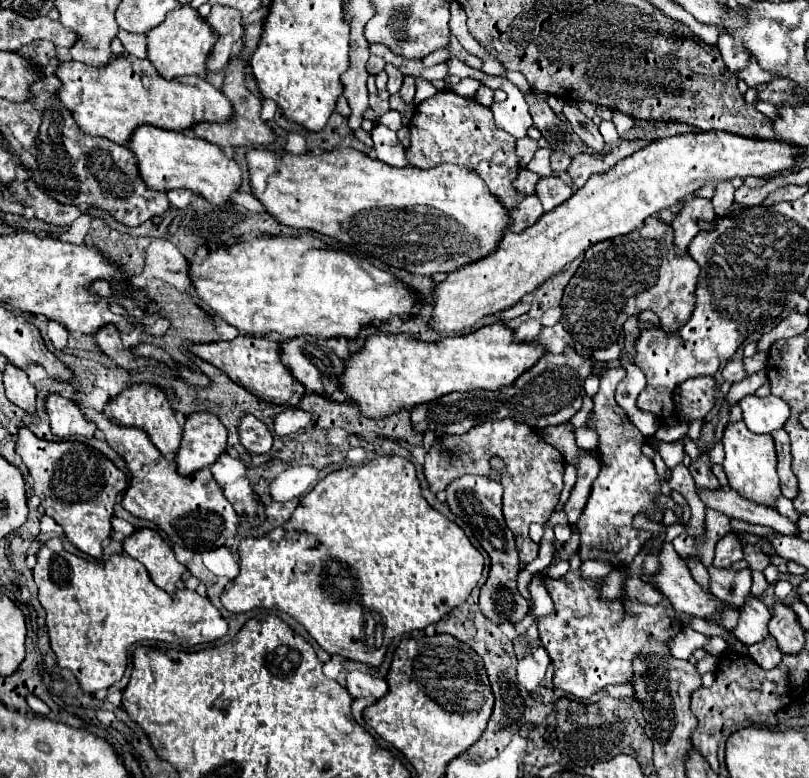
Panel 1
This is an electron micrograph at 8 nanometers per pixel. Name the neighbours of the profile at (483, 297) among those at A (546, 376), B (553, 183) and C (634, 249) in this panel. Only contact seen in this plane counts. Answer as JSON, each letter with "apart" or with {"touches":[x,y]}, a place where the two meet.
{"A":"apart","B":{"touches":[560,203]},"C":{"touches":[622,234]}}

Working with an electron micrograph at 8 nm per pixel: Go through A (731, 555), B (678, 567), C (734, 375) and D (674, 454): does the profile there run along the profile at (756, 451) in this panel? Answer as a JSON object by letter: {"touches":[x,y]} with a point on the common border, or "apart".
{"A":"apart","B":"apart","C":"apart","D":"apart"}

